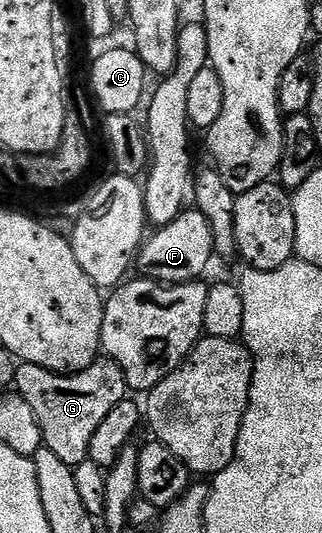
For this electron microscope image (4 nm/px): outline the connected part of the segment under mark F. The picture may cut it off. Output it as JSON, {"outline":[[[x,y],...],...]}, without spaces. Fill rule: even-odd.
{"outline":[[[186,209],[179,217],[175,217],[175,221],[166,227],[156,228],[142,242],[135,267],[141,270],[138,272],[144,278],[154,279],[157,283],[191,283],[202,278],[201,274],[208,269],[212,259],[215,259],[215,252],[207,217],[203,217],[203,213],[196,209]]]}

